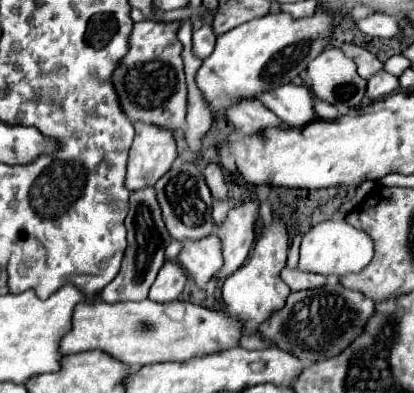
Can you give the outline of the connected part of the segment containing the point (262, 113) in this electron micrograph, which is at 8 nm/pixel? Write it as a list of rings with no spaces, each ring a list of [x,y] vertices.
[[[259,99],[235,103],[235,107],[227,111],[227,117],[233,123],[233,127],[239,129],[243,135],[255,135],[265,129],[283,125],[283,121],[271,109],[267,109]]]

